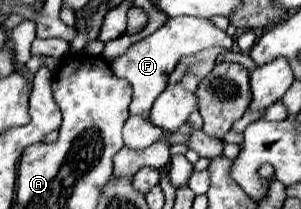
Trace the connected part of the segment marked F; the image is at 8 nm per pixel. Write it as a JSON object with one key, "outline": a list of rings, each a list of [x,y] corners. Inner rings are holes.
{"outline":[[[192,16],[170,18],[152,36],[136,42],[136,44],[132,44],[130,50],[124,56],[120,56],[118,60],[114,60],[110,64],[112,70],[114,70],[114,74],[120,76],[120,78],[126,78],[130,82],[130,86],[134,88],[132,104],[130,104],[130,114],[140,114],[140,116],[148,118],[148,112],[150,112],[154,100],[166,88],[166,80],[172,74],[172,70],[176,68],[178,60],[182,56],[196,54],[196,52],[212,48],[212,46],[222,46],[222,48],[230,50],[232,38],[226,32],[222,32],[220,28],[216,28],[210,20],[192,18]]]}

